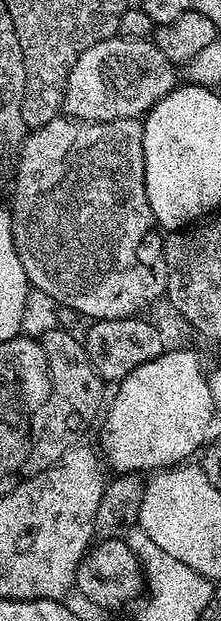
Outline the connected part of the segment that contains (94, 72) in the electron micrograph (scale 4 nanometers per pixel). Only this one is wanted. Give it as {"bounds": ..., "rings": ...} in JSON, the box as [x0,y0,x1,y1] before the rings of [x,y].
{"bounds":[62,35,179,122],"rings":[[[116,35],[88,46],[66,79],[62,107],[67,117],[92,122],[138,120],[165,98],[179,83],[176,65],[154,45],[153,39],[129,40]]]}

